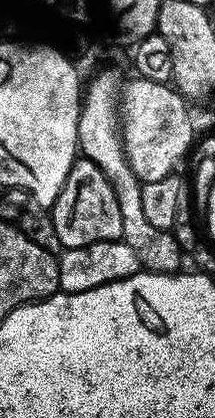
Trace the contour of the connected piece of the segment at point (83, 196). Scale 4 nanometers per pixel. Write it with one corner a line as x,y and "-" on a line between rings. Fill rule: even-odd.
77,157
50,213
61,247
73,250
95,242
119,242
122,239
122,208
118,206
116,188
93,158

